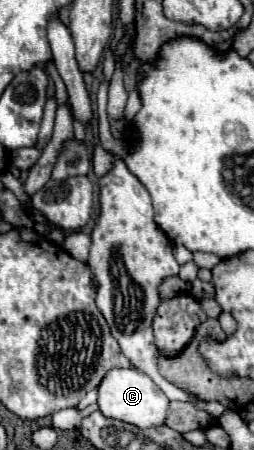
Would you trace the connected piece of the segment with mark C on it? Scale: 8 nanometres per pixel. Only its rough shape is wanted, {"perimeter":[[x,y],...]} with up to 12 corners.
{"perimeter":[[136,369],[100,383],[106,417],[140,429],[166,423],[168,397]]}

